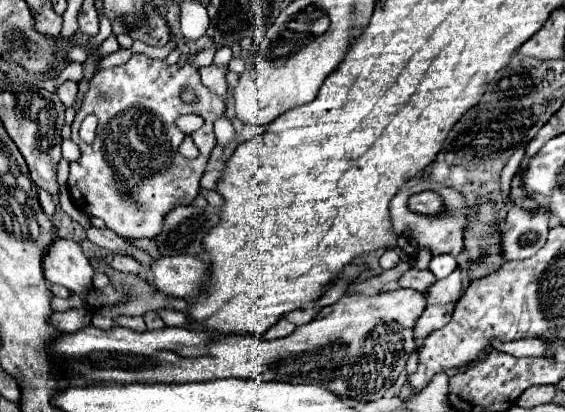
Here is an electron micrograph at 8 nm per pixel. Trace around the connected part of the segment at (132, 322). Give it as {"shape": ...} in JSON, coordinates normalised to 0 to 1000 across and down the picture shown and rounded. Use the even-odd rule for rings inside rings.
{"shape":[[[212,769],[209,774],[209,789],[212,794],[227,794],[227,799],[234,799],[234,803],[258,803],[258,784],[255,784],[255,774],[251,769]]]}

